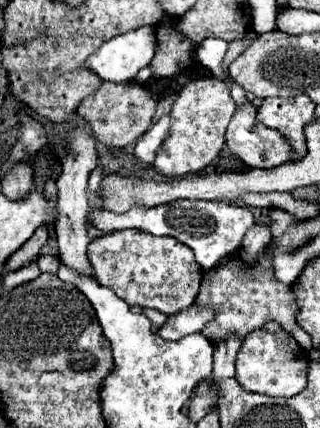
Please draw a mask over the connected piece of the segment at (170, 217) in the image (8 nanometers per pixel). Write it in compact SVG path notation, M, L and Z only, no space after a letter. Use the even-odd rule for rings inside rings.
M90 194L90 226L108 234L108 232L114 232L114 224L116 228L124 226L124 228L146 230L156 236L172 236L182 244L186 244L188 248L192 248L196 254L196 262L204 270L210 270L224 256L232 254L240 246L248 226L254 224L254 220L248 218L246 206L232 206L216 200L212 202L210 200L174 200L152 208L140 206L140 208L130 208L126 214L116 214L116 212L108 212L100 204L100 194Z

